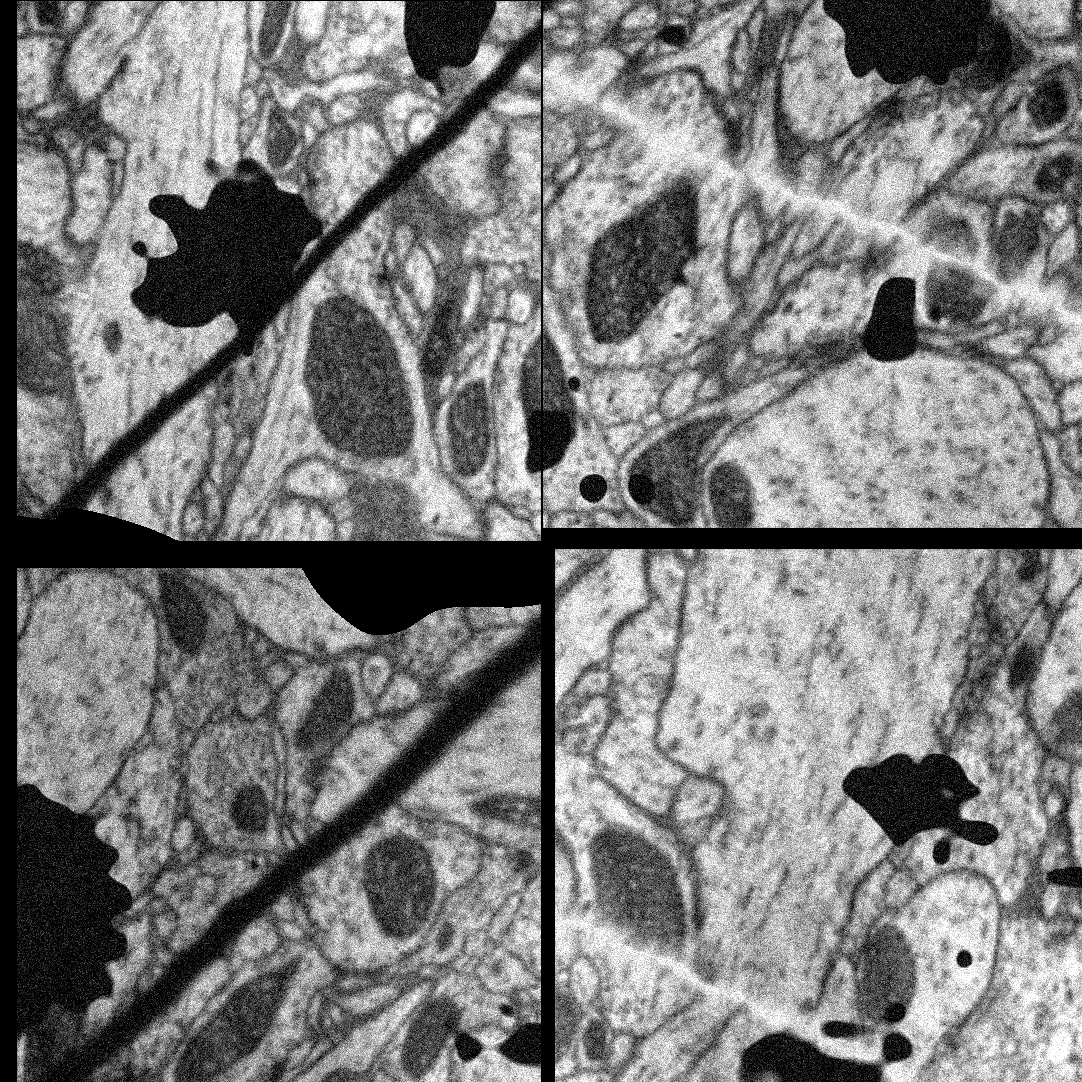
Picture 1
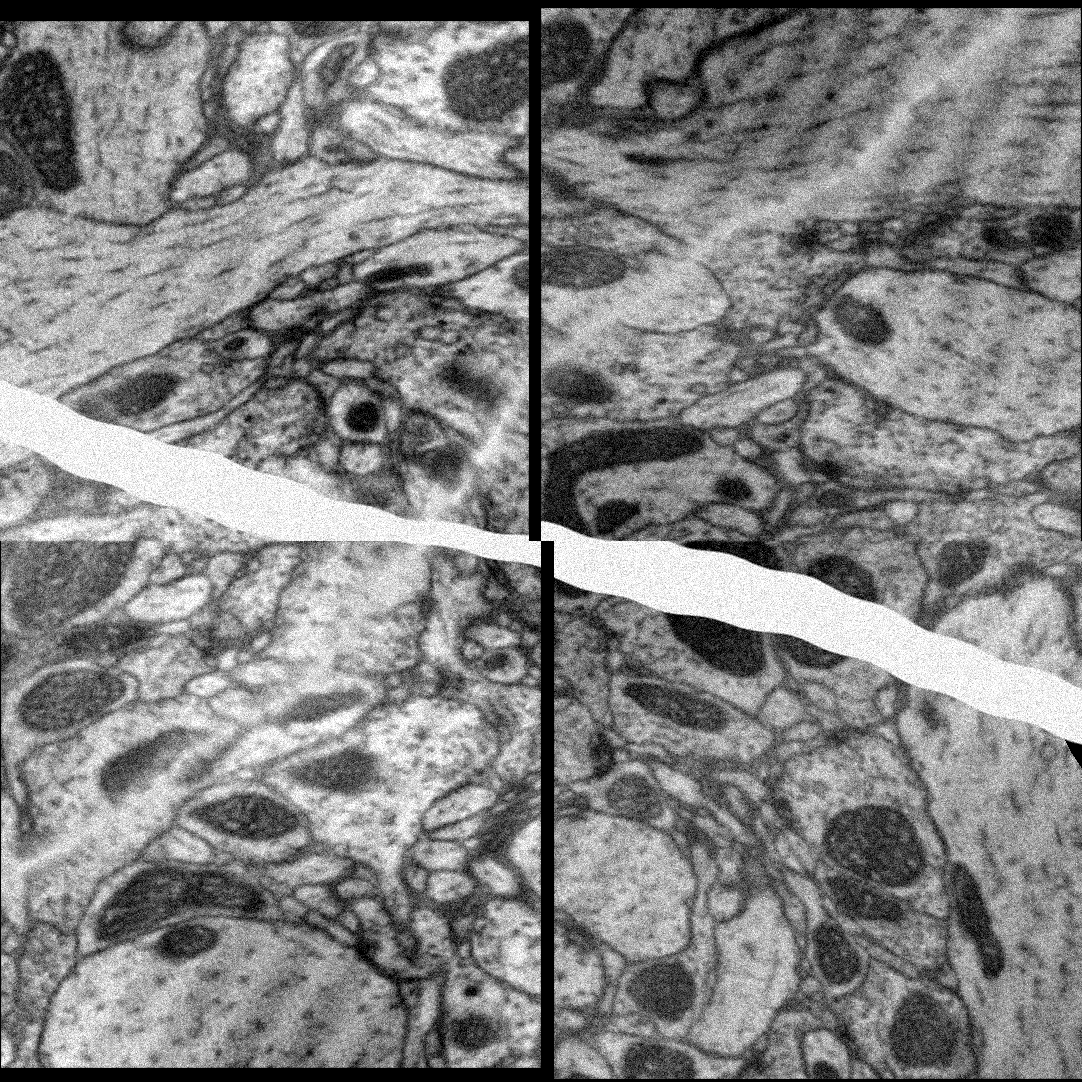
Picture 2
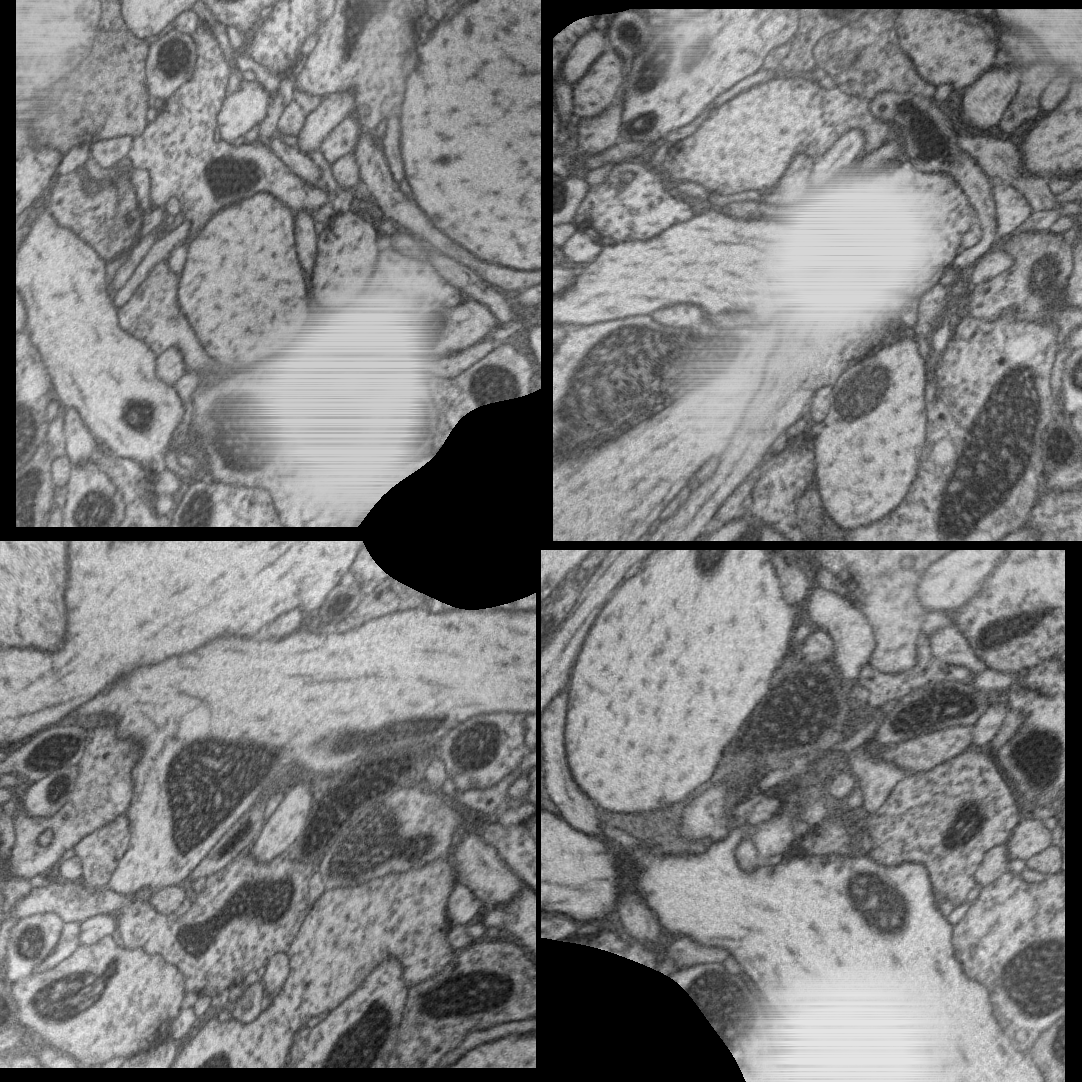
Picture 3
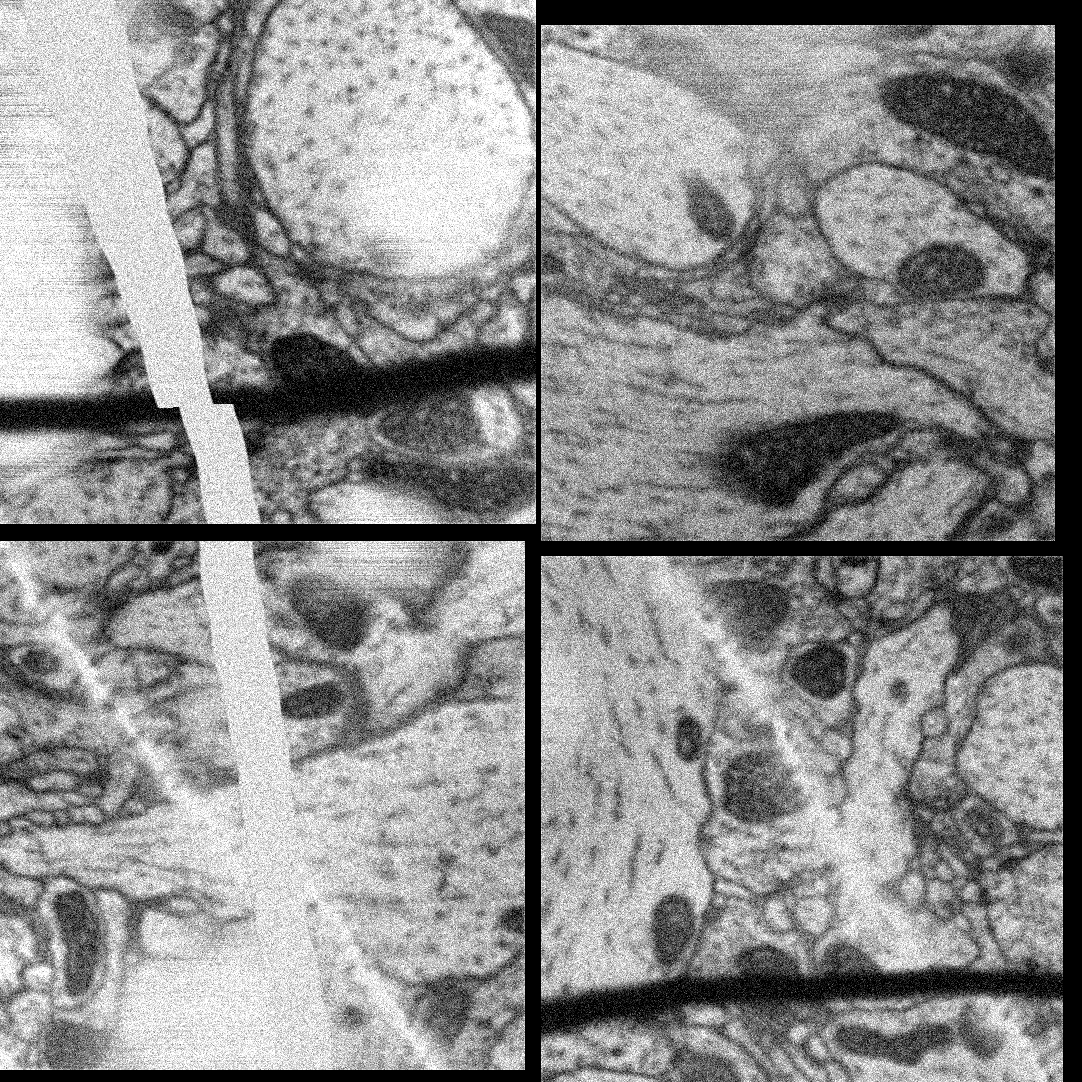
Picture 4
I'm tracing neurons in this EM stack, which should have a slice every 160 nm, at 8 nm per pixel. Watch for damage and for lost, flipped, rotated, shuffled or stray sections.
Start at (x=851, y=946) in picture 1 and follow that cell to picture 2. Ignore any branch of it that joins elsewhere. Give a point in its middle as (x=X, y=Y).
(x=606, y=231)

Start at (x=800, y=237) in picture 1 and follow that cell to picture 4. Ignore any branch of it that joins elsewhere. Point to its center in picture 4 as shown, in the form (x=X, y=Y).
(x=188, y=230)

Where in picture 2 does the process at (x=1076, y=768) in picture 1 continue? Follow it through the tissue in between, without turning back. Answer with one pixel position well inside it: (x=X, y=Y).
(x=726, y=410)

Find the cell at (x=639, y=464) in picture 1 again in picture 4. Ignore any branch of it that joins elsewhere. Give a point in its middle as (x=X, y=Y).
(x=414, y=309)

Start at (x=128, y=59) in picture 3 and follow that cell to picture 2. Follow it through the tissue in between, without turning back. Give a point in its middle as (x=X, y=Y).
(x=580, y=650)

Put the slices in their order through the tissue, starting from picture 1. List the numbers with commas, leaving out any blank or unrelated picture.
1, 2, 4, 3

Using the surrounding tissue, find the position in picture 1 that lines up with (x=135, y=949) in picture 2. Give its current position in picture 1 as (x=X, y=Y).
(x=719, y=517)

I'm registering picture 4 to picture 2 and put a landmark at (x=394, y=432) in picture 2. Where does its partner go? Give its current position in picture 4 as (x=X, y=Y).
(x=19, y=645)

